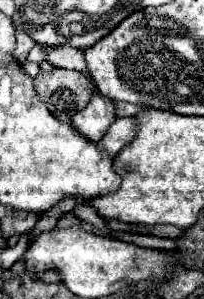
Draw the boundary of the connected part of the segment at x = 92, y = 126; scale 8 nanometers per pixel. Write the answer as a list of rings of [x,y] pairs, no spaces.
[[[93,86],[93,96],[87,102],[85,108],[81,108],[73,118],[71,124],[79,130],[85,132],[91,142],[97,142],[105,136],[109,126],[115,122],[115,102],[105,98],[95,86]]]

